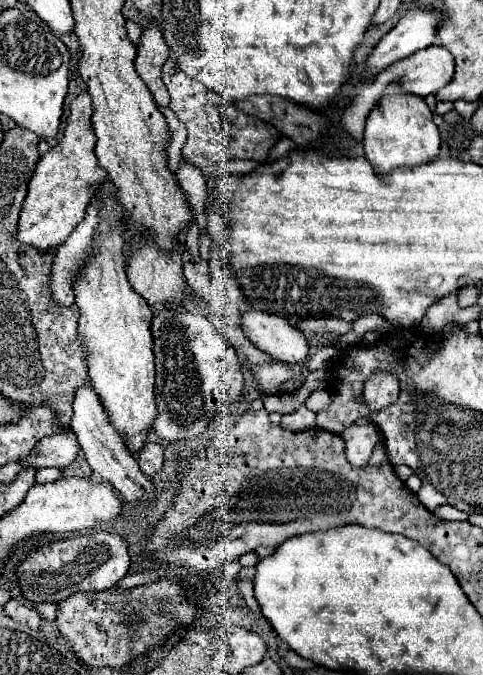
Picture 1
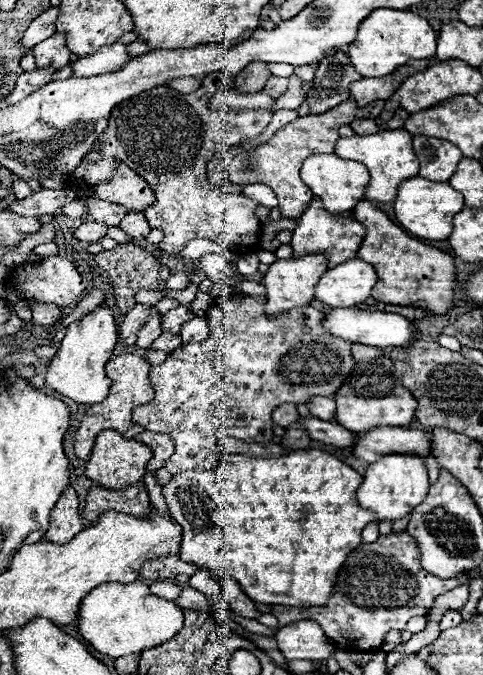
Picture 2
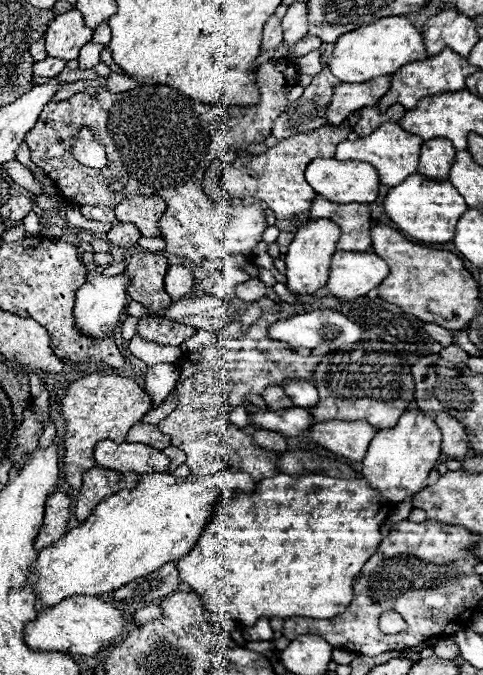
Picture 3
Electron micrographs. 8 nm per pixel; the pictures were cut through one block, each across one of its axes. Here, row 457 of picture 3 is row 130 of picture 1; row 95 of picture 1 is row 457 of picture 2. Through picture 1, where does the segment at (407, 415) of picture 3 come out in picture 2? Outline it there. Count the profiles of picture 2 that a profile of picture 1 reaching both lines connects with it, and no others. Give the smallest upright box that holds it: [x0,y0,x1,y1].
[358,454,428,522]

